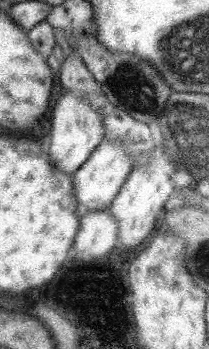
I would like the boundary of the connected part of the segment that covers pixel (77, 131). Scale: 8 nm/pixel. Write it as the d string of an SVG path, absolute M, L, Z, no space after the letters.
M65 90L57 99L51 116L50 163L61 172L73 174L102 143L105 137L103 121L98 111L82 96L78 97L72 90Z

